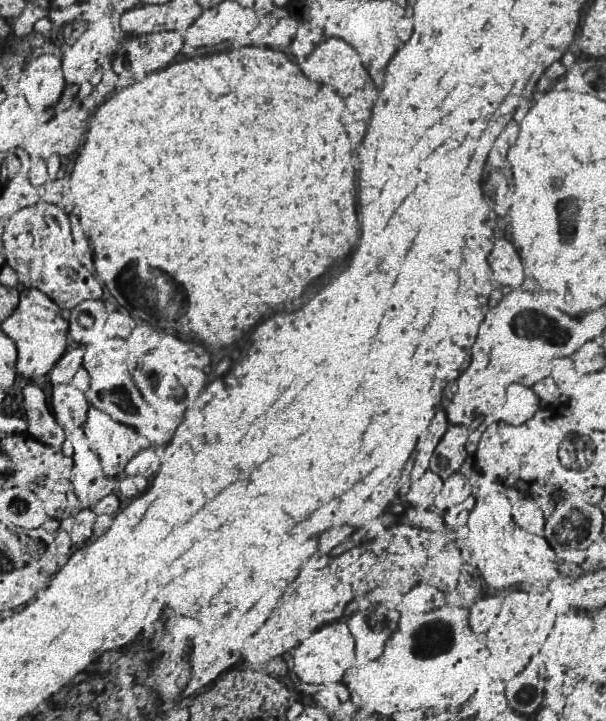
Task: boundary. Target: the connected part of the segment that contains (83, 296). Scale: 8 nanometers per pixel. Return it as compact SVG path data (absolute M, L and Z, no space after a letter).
M37 202L21 208L5 228L3 246L7 252L7 264L17 270L19 282L25 288L45 292L61 310L73 308L83 300L103 298L103 284L75 256L69 216L55 204Z

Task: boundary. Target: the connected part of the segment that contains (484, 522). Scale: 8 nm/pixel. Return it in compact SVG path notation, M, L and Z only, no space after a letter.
M477 494L475 498L475 506L469 512L467 518L467 528L469 528L469 550L475 558L477 570L483 578L488 588L505 588L521 585L521 582L529 582L529 584L549 584L555 576L557 576L557 554L555 550L547 544L545 538L537 538L531 532L525 532L521 528L517 528L517 524L513 524L513 514L511 514L511 502L505 494Z

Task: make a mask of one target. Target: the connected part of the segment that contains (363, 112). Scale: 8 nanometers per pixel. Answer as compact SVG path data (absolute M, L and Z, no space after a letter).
M329 38L325 42L321 42L307 58L299 60L299 68L309 80L319 82L319 84L329 84L343 96L343 100L345 100L343 126L351 138L351 144L357 146L369 126L371 110L373 110L373 104L377 102L377 92L379 92L377 86L373 84L367 68L363 66L359 52L341 38Z

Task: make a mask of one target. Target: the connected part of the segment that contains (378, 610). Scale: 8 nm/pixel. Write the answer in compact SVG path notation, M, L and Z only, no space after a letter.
M371 606L367 612L353 612L347 620L349 632L355 638L355 660L357 664L367 664L381 656L385 642L397 626L397 612L383 606Z

